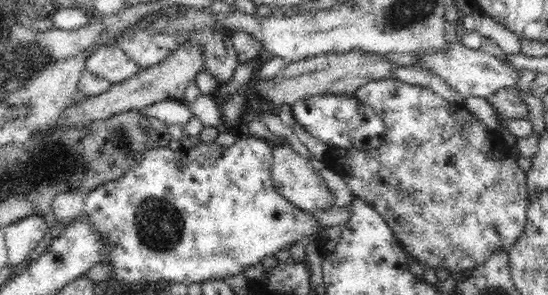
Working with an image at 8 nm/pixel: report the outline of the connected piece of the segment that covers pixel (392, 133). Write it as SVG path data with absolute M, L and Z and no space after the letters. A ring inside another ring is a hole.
M395 79L369 82L353 96L384 120L385 142L377 150L331 147L322 160L343 178L354 197L369 204L389 224L407 258L413 257L434 270L443 267L450 273L468 272L493 252L510 249L527 222L527 175L514 160L499 129L489 131L465 108L461 124L455 116L457 104L449 103L428 87Z

